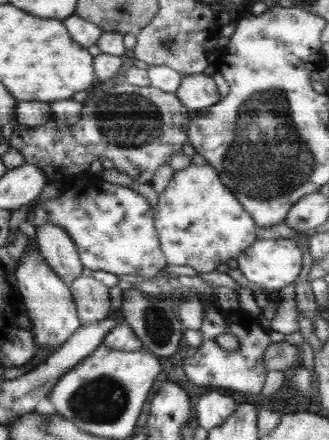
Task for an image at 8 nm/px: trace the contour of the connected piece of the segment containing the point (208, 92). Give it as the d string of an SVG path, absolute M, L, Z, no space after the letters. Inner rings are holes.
M203 73L183 77L175 94L191 115L210 108L221 99L212 77Z

